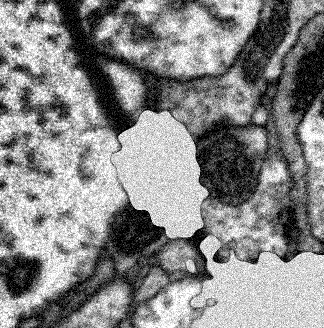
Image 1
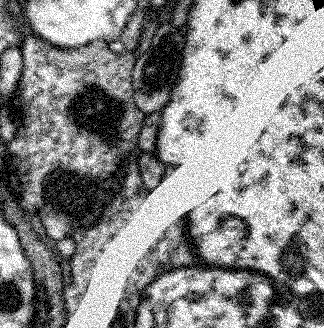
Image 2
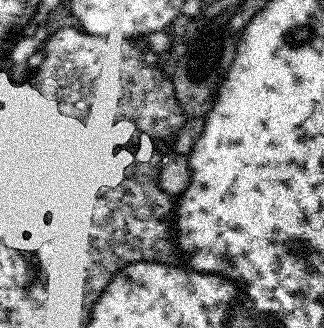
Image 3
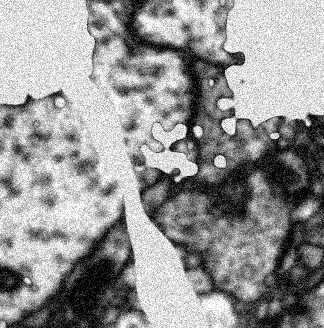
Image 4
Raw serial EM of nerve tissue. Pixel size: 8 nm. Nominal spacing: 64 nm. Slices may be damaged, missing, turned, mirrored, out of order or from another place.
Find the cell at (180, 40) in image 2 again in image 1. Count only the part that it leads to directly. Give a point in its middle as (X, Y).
(144, 227)

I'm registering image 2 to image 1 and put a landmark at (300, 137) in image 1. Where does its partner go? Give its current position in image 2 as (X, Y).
(23, 249)

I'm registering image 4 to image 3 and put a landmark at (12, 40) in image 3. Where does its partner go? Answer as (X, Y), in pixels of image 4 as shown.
(295, 299)

